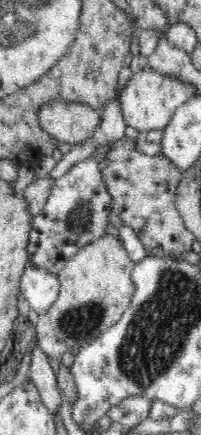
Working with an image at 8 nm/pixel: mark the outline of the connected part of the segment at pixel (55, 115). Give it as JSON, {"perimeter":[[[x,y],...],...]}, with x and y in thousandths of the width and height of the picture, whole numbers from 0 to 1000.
{"perimeter":[[[254,232],[184,255],[184,278],[244,310],[348,331],[413,331],[493,294],[502,264],[443,241]]]}

